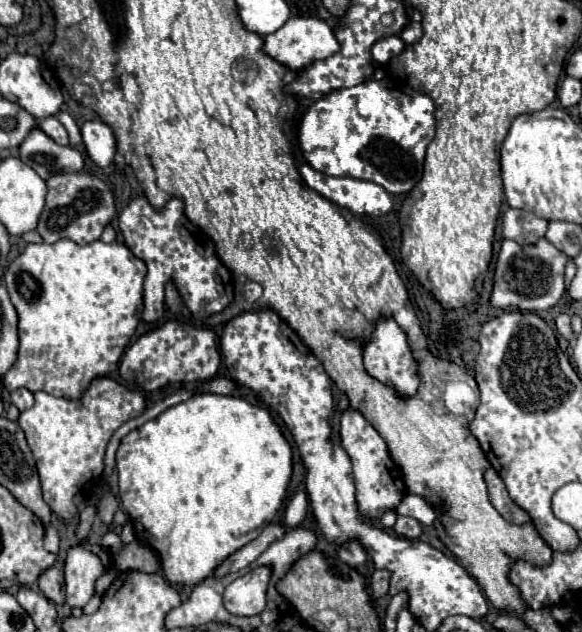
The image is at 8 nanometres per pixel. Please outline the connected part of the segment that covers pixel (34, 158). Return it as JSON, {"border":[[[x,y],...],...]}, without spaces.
{"border":[[[33,129],[19,145],[19,159],[37,171],[41,179],[49,179],[55,173],[69,173],[83,169],[83,157],[73,147],[57,145],[41,129]]]}

